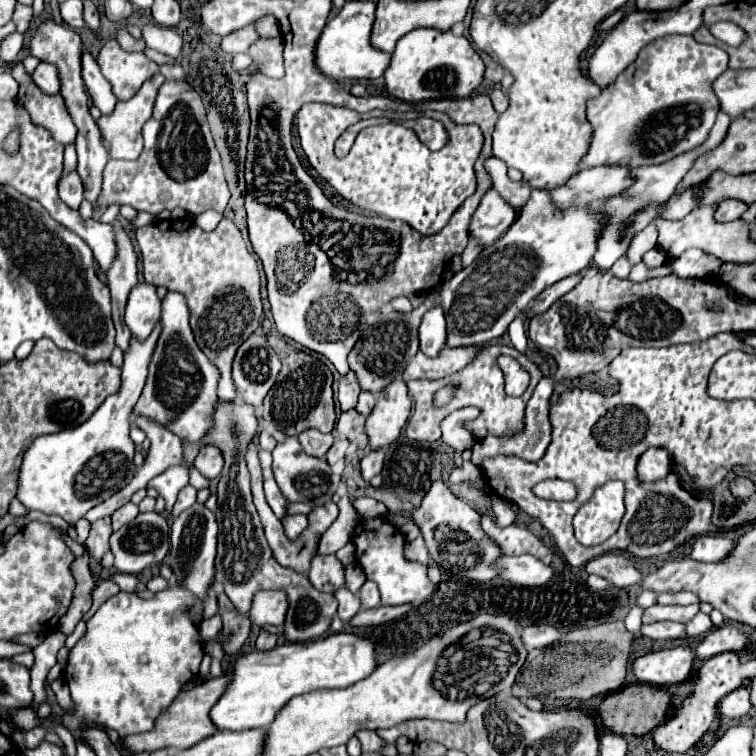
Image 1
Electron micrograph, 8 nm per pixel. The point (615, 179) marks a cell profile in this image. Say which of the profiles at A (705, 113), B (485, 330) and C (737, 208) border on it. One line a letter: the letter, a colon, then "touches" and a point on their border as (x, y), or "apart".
A: touches (608, 164)
B: touches (570, 205)
C: apart

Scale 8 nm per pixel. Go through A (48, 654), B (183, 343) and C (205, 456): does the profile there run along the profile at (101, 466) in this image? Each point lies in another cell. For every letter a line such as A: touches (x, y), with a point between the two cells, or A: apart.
A: apart
B: touches (147, 373)
C: apart

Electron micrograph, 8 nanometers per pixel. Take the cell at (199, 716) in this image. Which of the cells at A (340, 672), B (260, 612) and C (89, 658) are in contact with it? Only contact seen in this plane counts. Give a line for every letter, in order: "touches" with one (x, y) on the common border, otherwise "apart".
A: touches (217, 702)
B: apart
C: touches (157, 719)

